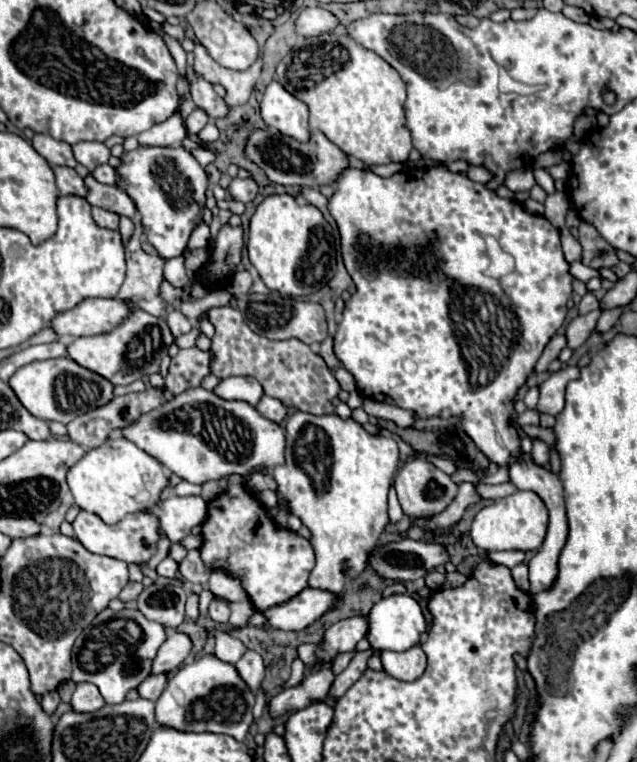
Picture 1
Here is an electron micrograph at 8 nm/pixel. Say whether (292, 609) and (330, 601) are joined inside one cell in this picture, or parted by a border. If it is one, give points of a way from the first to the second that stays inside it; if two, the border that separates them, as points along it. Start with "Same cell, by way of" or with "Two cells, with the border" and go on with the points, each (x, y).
Same cell, by way of (309, 603)

